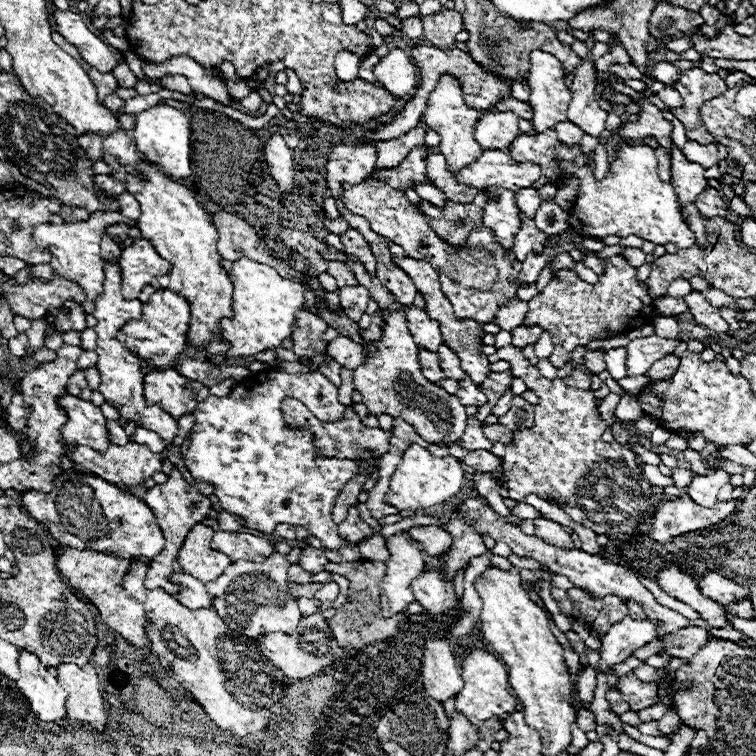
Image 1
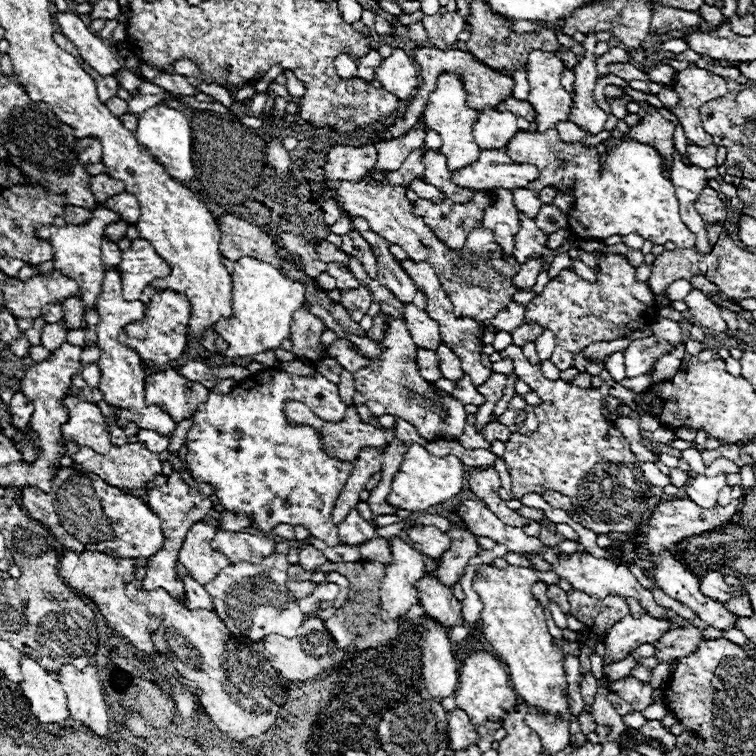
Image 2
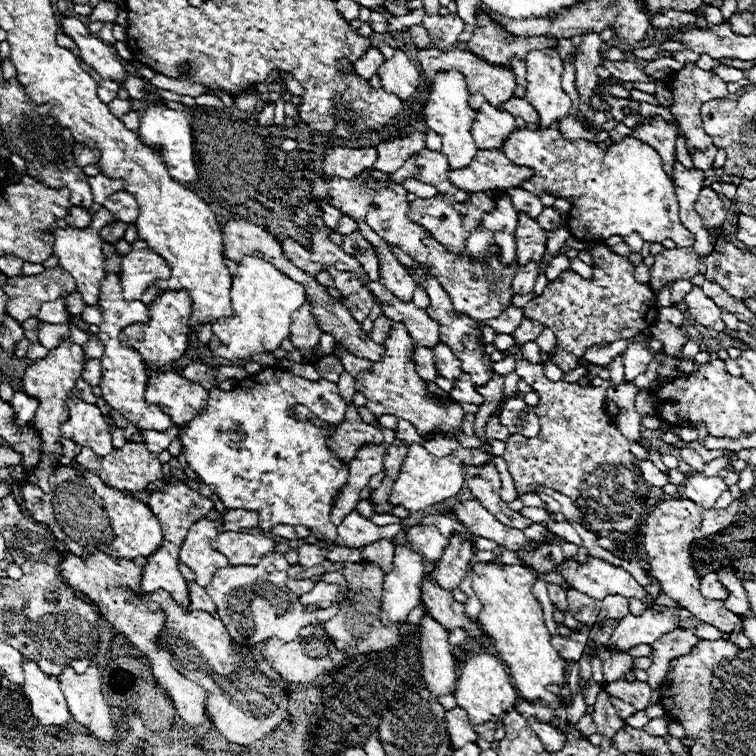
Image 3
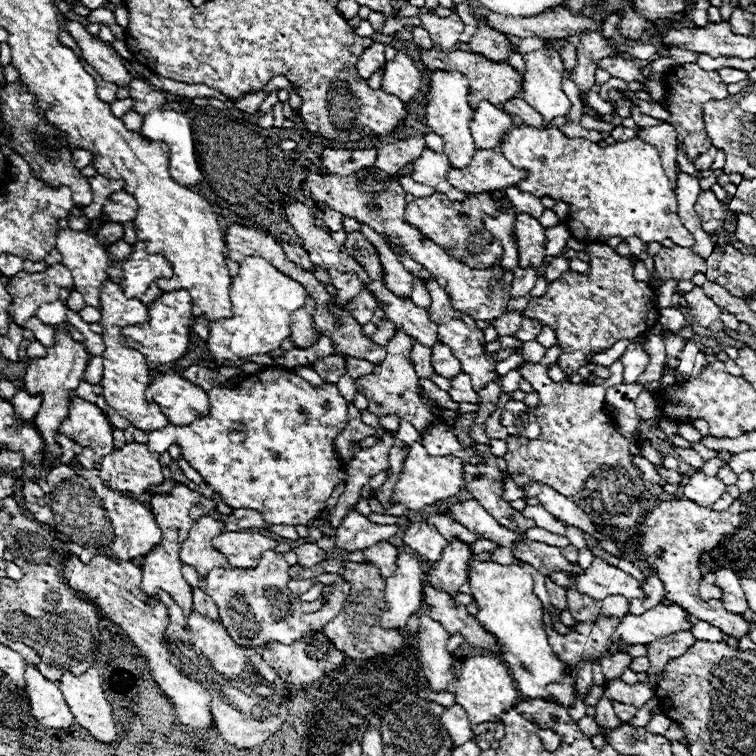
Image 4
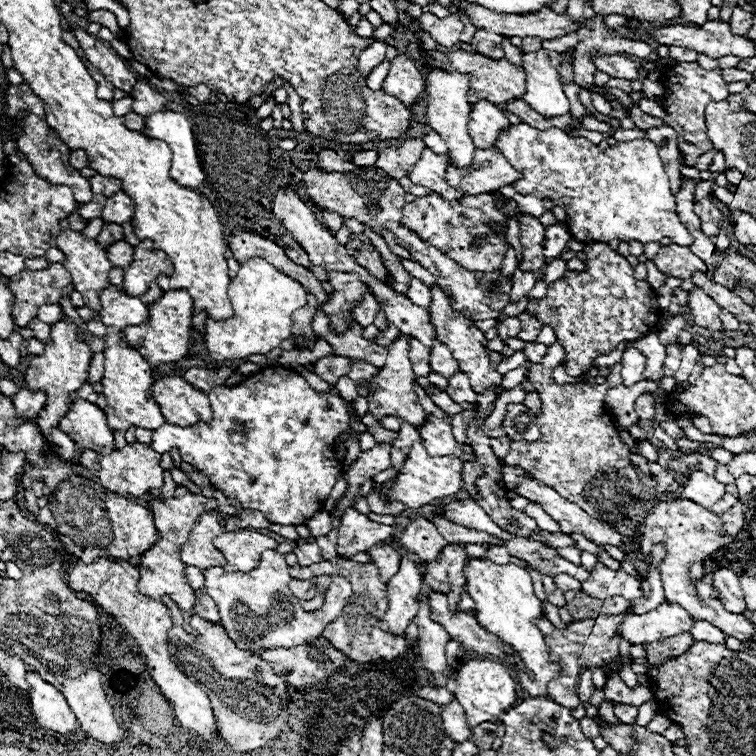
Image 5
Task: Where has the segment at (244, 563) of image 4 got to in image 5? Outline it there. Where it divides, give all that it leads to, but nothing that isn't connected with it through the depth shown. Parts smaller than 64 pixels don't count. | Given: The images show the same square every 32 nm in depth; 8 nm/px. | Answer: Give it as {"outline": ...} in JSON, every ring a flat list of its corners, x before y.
{"outline":[[240,530,216,536,214,546,224,554,228,562,228,566,224,568,228,572,250,572,258,566,262,552,274,550,278,542,256,530]]}

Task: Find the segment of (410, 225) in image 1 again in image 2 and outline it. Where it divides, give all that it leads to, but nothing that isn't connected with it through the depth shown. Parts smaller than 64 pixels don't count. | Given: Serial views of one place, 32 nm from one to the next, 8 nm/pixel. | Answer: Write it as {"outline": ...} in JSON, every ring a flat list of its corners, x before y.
{"outline":[[372,170,368,176,364,176,364,180,356,184,340,182,336,186,338,194,334,196,334,200,350,216,360,216,368,220,370,228,376,234,384,236,384,240,392,244,402,246,412,260,428,262,432,264,432,268,436,268,438,280,446,296,452,300,458,318,472,318,476,322,486,322,492,320,500,312,500,308,504,308,504,304,512,300,516,292,512,278,518,274,520,262,516,262,514,258,504,258,502,248,498,248,498,270,494,270,496,256,480,254,488,244,495,242,490,229,483,226,473,229,465,243,465,248,471,252,466,250,456,252,434,236,434,232,424,224,424,218,416,218,412,214,412,204,406,198,406,188,392,188,390,184,384,184,384,178,380,176,378,170]]}

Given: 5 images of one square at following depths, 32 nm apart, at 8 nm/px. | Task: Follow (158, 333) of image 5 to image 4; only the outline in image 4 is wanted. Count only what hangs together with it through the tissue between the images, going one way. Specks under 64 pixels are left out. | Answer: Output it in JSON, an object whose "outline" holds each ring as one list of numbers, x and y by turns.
{"outline":[[174,290,174,292,164,292,160,298,156,298,150,306,150,320,142,324,134,324,124,328,122,340,128,344,128,348,138,350,146,362,152,366,162,366,168,362,174,362,182,358,188,350,190,342,190,318,192,318,192,298,186,290]]}

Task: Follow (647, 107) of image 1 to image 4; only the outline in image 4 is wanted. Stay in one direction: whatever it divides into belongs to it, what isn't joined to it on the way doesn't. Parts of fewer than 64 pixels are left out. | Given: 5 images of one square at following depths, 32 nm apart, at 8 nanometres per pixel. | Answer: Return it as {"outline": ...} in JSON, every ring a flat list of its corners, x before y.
{"outline":[[660,120,656,126,638,128,638,138,656,146,656,150,662,156,664,170,668,172,668,178,672,180,672,186,676,188,676,166,678,166,678,162,676,162,676,144,678,144,676,128,672,128,670,124]]}

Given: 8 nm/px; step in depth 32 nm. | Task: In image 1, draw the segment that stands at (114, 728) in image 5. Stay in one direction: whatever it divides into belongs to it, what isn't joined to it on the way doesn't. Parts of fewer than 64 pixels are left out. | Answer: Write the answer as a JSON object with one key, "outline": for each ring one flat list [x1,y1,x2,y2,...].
{"outline":[[60,664,58,680,66,688,66,716,78,722,88,722,98,732,106,728,106,712,104,698,100,694,100,680,96,668,86,664,84,668,76,664]]}

